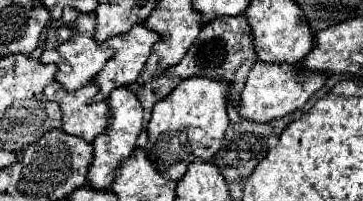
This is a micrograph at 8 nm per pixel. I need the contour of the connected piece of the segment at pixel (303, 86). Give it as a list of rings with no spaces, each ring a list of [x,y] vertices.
[[[257,62],[249,78],[245,82],[245,88],[239,98],[239,114],[247,120],[255,122],[269,122],[273,118],[281,118],[285,114],[291,114],[307,104],[307,100],[325,84],[329,76],[321,72],[305,72],[299,66],[293,64],[269,64],[269,62]]]

